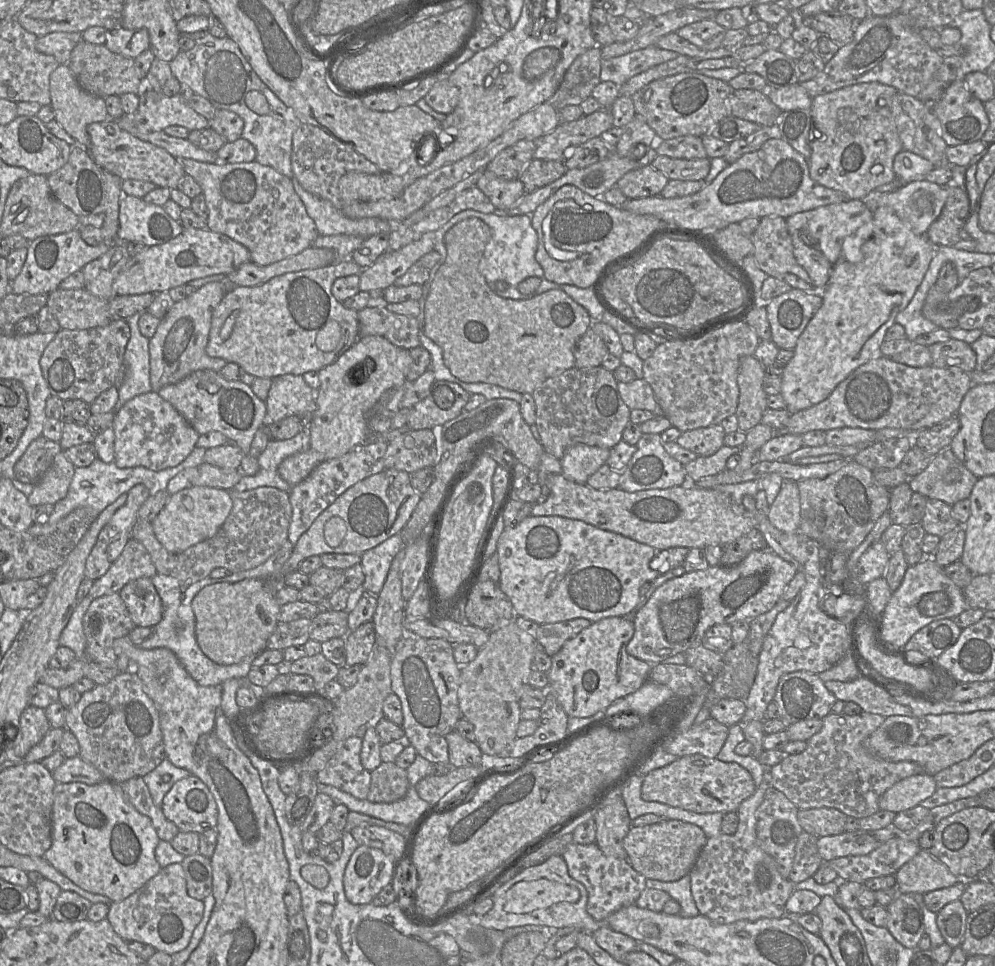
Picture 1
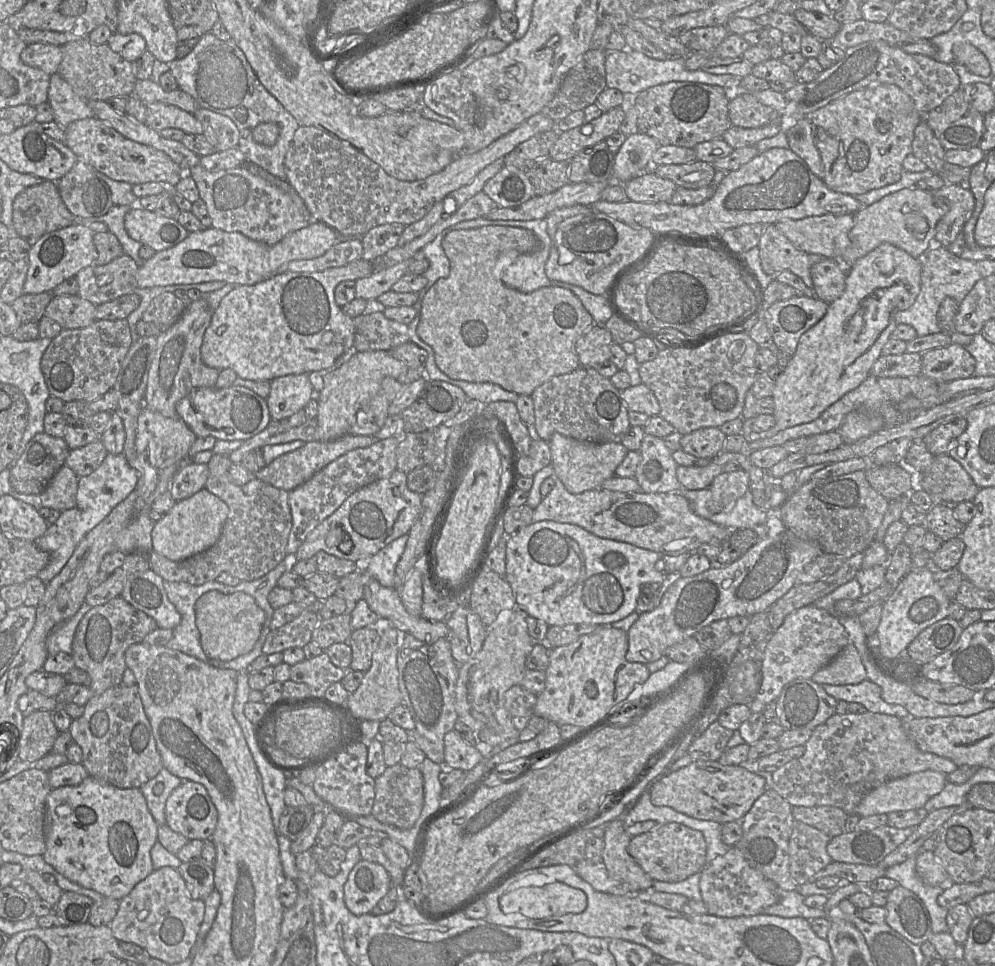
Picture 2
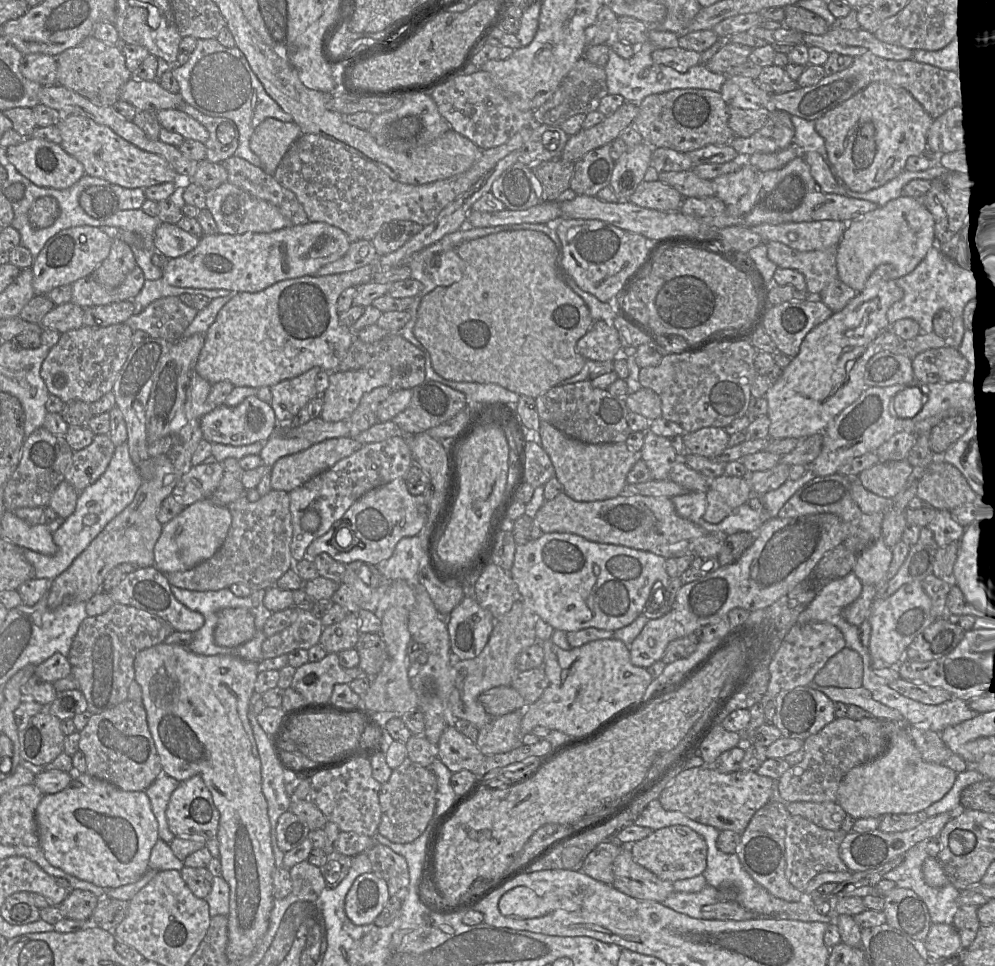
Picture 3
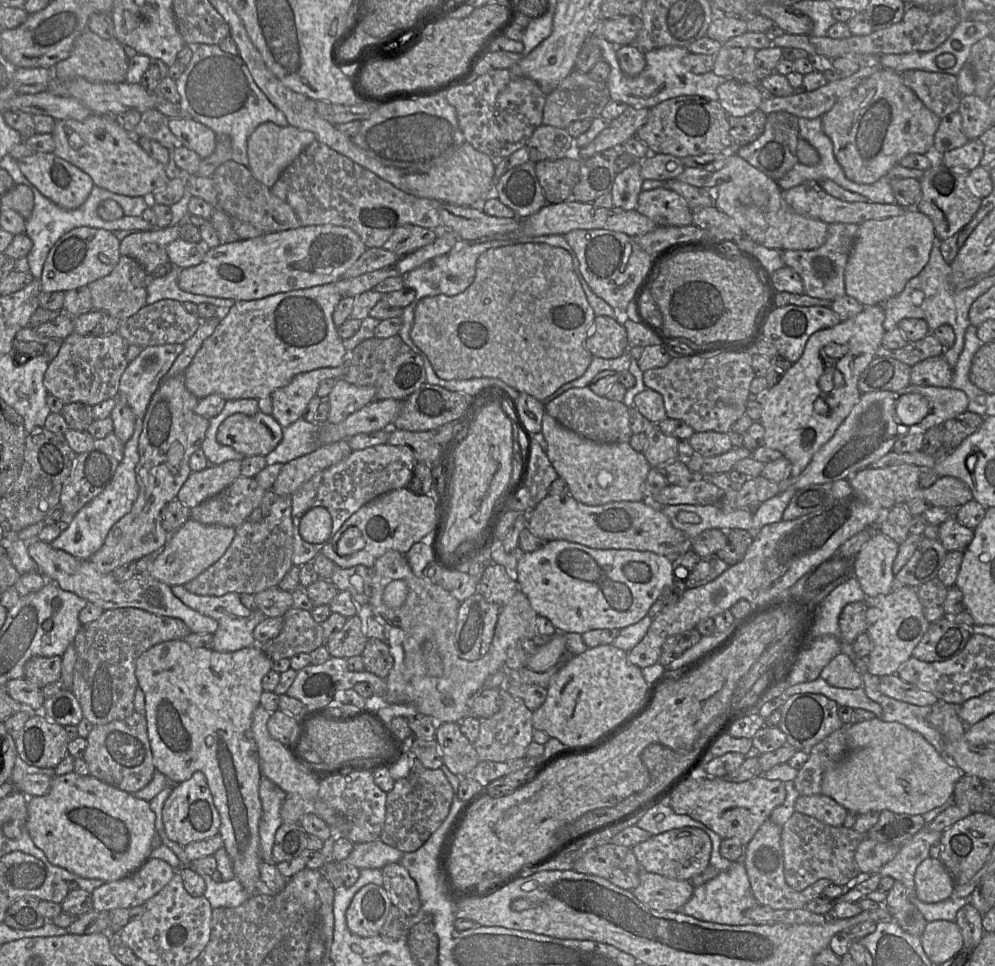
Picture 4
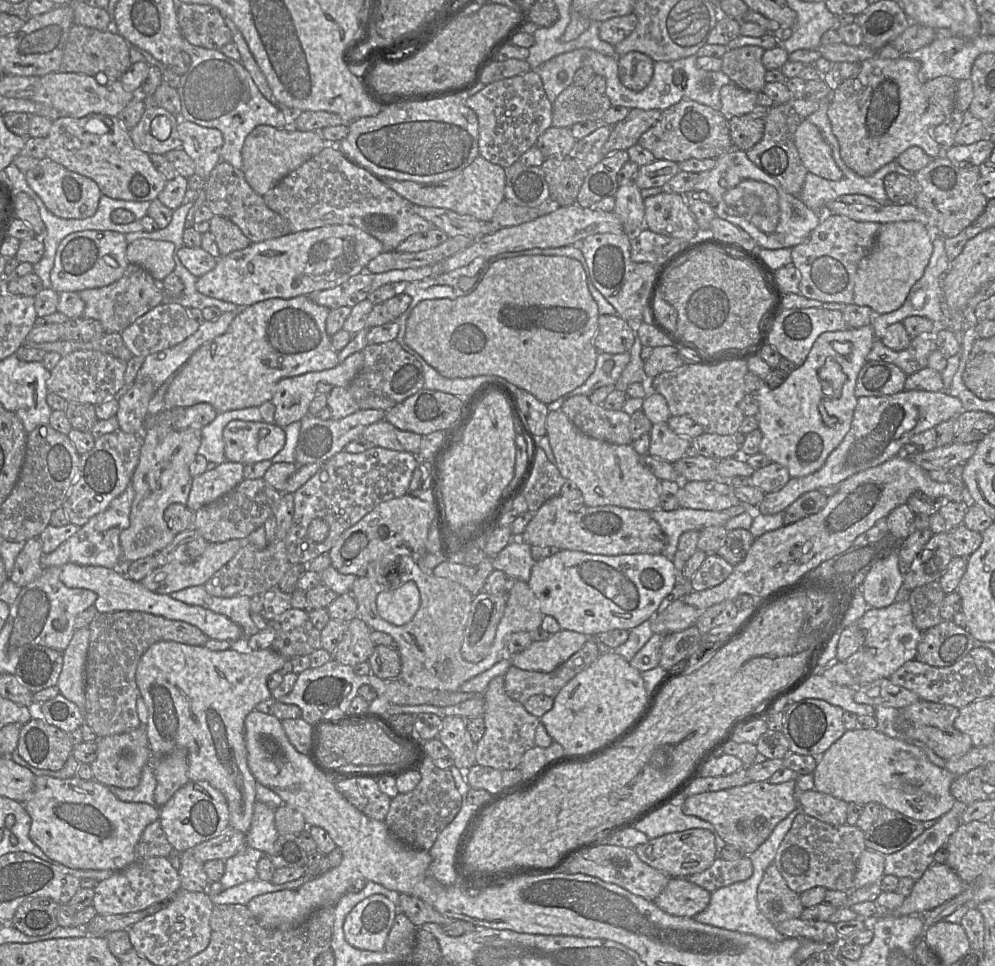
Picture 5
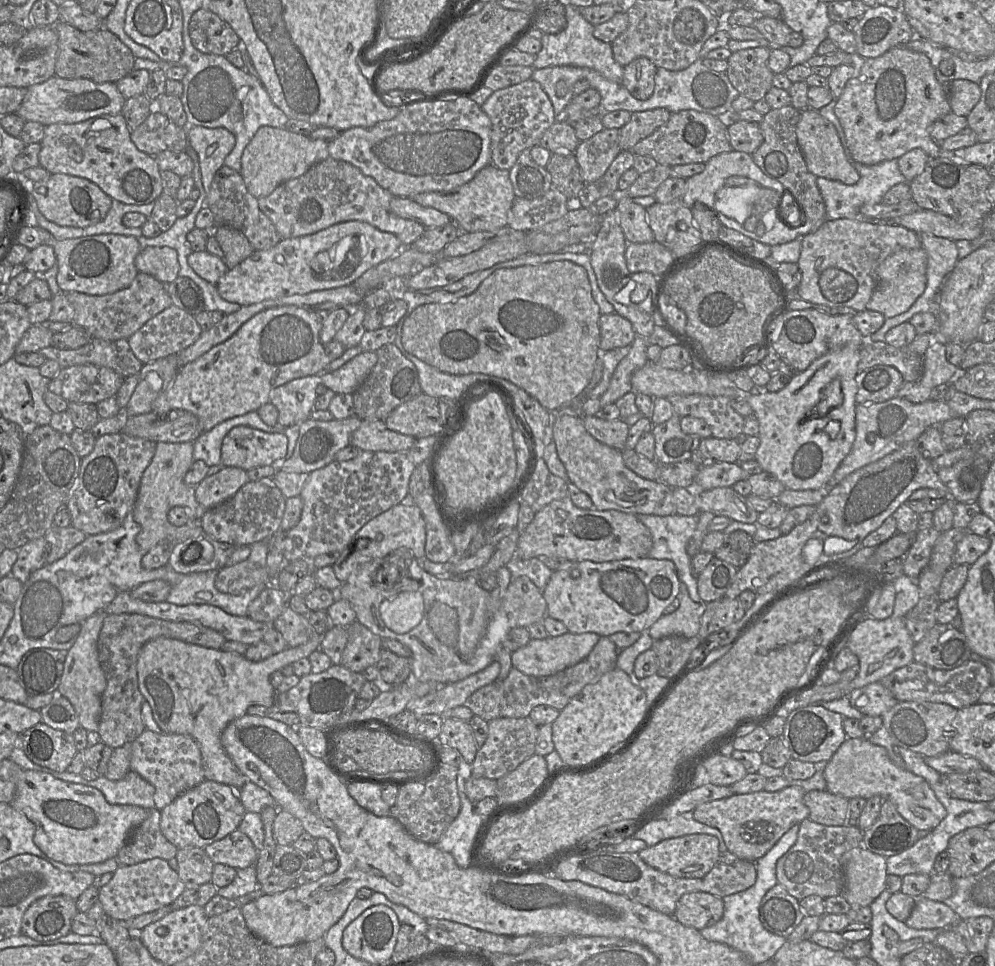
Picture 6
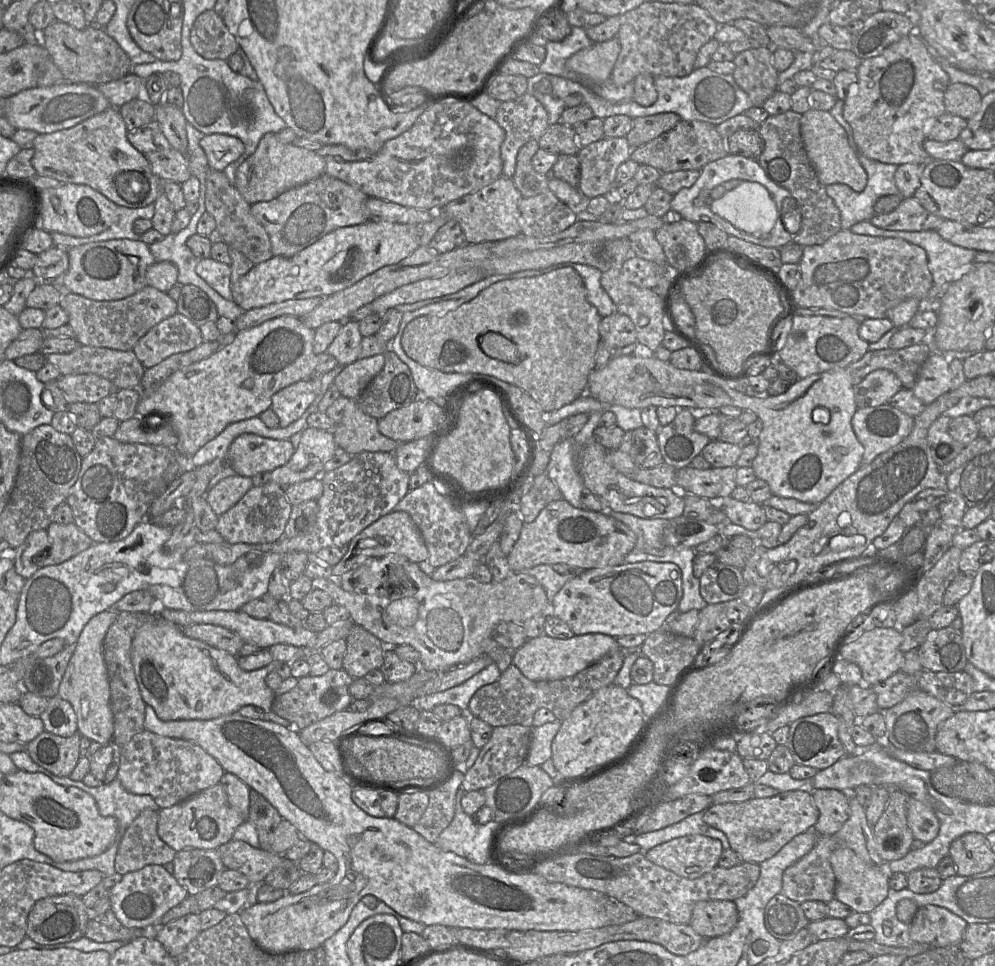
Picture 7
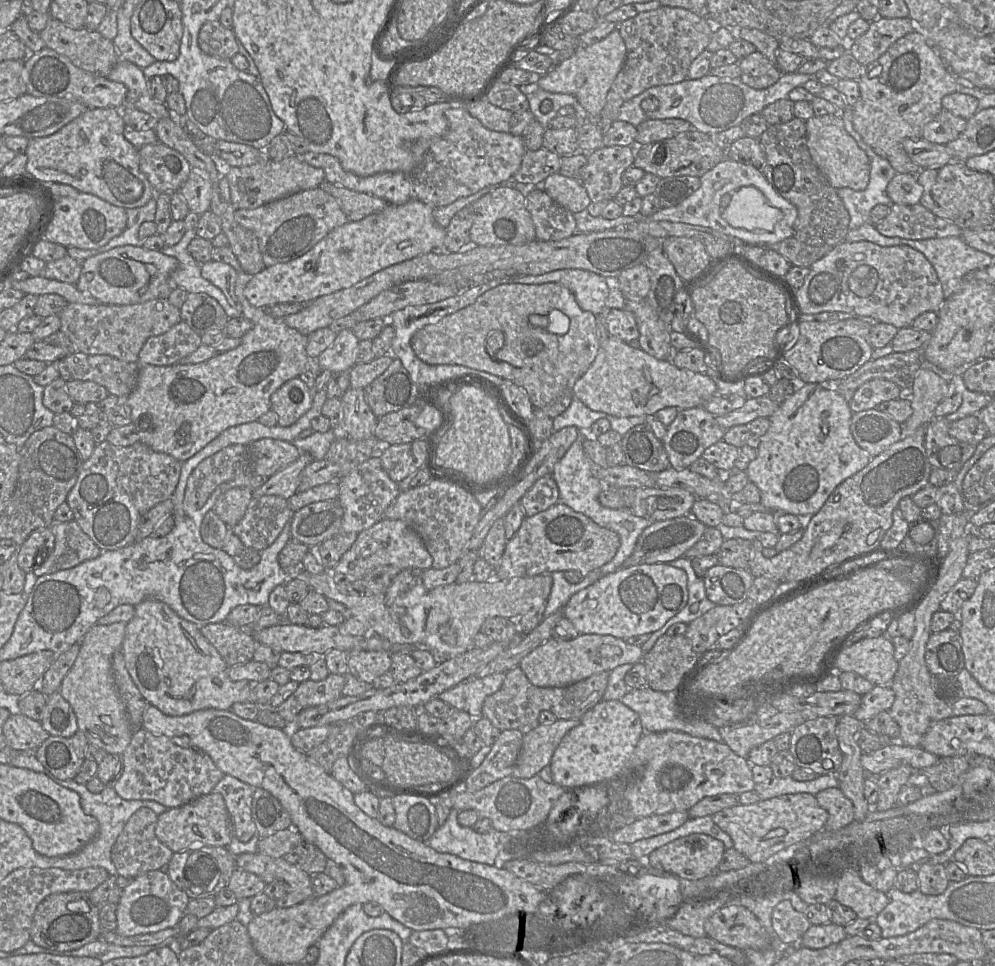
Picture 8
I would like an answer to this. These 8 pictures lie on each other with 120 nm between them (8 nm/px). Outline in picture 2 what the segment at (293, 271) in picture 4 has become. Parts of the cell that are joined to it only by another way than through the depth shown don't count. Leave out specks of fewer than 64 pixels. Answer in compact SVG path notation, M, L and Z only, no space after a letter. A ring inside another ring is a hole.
M312 220L308 226L289 233L274 245L254 241L239 232L213 227L190 233L172 248L156 252L138 268L138 288L224 281L234 285L254 285L279 274L279 268L293 260L313 259L325 254L339 240L328 225Z

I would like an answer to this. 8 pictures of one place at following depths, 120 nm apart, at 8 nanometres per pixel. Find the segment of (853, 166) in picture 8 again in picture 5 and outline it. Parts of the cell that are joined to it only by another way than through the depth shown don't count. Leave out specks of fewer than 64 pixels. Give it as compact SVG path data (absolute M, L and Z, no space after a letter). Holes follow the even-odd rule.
M806 118L802 119L795 132L795 145L808 172L831 181L839 181L843 177L830 145L819 128Z

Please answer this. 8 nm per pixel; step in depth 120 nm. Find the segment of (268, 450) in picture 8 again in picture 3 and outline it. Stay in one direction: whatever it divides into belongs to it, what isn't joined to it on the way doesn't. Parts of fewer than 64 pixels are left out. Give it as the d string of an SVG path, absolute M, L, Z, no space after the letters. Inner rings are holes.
M249 396L237 406L215 407L202 417L200 426L203 439L210 443L243 446L267 441L278 428L278 422L270 404L261 401L257 396Z

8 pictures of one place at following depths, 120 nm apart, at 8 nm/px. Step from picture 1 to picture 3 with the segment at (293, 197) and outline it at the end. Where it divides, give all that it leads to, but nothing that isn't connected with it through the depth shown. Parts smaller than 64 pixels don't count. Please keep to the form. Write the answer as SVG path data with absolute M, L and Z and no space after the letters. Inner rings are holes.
M229 182L207 191L205 197L206 209L210 211L217 225L218 234L271 233L291 226L288 219L275 205L259 199Z

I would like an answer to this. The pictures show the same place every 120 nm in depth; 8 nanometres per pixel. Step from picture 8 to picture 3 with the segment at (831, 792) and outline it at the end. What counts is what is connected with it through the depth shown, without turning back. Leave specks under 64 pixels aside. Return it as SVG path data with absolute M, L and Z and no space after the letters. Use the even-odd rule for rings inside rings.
M832 801L786 803L791 816L804 817L827 830L839 830L847 815L843 808Z

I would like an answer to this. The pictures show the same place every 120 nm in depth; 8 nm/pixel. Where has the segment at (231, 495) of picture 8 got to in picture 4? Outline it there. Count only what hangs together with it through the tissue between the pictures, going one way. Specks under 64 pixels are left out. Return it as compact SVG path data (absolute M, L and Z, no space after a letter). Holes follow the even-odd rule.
M229 460L201 471L192 471L177 499L192 509L226 489L241 476L241 461Z

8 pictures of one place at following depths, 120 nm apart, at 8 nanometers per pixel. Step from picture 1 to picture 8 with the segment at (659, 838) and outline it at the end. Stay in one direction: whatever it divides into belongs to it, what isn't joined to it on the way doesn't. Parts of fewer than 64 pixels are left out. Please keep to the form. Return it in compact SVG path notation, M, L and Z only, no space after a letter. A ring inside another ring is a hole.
M702 833L678 838L652 851L646 863L648 867L676 875L686 880L698 880L718 871L718 865L725 852L722 841Z

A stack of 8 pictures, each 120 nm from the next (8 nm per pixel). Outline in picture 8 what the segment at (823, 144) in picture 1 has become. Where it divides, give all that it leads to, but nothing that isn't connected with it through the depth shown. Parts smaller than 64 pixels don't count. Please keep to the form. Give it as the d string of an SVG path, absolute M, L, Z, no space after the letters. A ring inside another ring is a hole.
M916 25L915 31L898 39L877 60L865 66L858 86L860 96L852 107L855 131L879 156L888 160L897 173L918 174L922 169L910 159L903 142L922 139L924 126L943 109L943 97L957 91L958 79L946 70L945 62Z

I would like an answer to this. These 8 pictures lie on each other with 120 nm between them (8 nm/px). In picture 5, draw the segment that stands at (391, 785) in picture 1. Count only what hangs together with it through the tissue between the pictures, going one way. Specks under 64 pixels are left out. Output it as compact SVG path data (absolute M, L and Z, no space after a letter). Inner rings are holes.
M427 757L420 770L421 780L408 793L399 793L391 799L384 820L390 833L409 847L429 851L440 832L455 818L461 809L462 797L456 788L449 769L440 769Z

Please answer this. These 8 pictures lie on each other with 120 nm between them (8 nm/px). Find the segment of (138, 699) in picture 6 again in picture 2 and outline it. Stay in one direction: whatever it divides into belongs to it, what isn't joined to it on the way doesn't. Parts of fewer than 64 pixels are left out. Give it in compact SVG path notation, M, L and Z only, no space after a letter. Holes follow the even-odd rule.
M120 596L103 605L91 607L77 626L71 656L75 667L90 676L89 688L94 696L122 683L122 676L127 668L125 651L133 644L142 643L157 628L152 617L134 608Z

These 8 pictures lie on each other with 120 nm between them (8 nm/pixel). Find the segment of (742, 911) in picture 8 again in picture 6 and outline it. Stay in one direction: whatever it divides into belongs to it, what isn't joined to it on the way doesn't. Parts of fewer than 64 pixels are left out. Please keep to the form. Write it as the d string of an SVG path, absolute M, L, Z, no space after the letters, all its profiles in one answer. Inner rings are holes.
M689 892L679 899L673 917L681 924L700 931L717 923L723 913L722 898L707 892Z

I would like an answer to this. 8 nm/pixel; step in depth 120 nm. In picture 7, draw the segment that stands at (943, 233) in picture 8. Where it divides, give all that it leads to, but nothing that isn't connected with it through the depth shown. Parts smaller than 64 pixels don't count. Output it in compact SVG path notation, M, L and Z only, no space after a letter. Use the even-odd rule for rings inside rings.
M914 197L904 198L899 206L886 214L874 214L872 225L892 231L929 231L944 221L943 218L926 210Z

